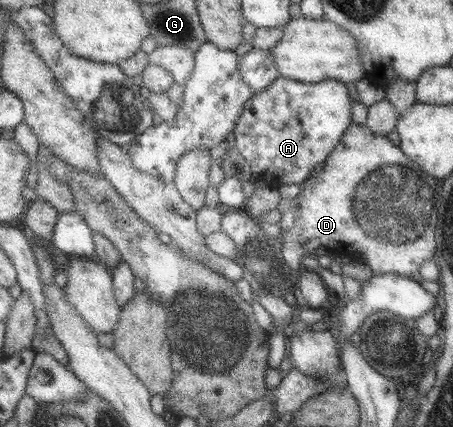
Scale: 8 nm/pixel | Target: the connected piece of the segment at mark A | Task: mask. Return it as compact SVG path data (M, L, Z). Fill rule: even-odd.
M278 76L269 89L254 94L245 104L234 132L236 149L250 165L255 178L262 178L268 182L276 181L280 185L301 185L310 171L327 159L346 132L351 123L350 103L346 84L335 80L310 84Z

